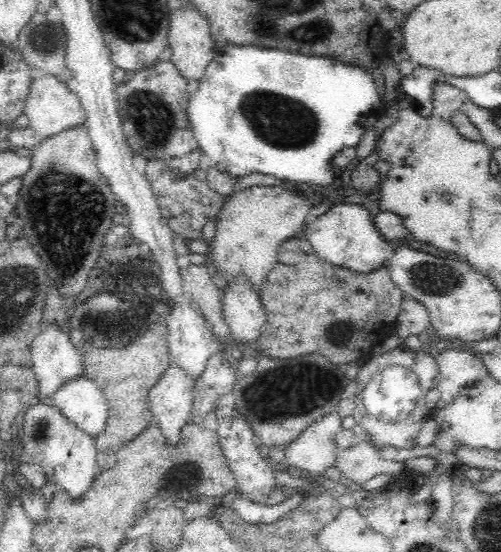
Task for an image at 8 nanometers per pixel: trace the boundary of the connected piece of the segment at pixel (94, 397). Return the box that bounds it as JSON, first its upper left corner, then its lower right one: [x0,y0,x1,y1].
[50,375,109,438]

